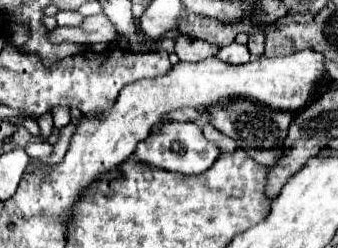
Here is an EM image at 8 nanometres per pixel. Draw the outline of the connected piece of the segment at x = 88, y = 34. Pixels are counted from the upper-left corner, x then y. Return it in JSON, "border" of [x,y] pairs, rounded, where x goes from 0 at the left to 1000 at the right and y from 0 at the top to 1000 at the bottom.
{"border":[[[263,65],[246,81],[240,105],[228,113],[163,113],[145,129],[145,145],[175,169],[175,161],[204,161],[204,169],[228,169],[228,177],[328,177],[352,153],[352,129],[340,113],[340,97],[311,65]]]}

